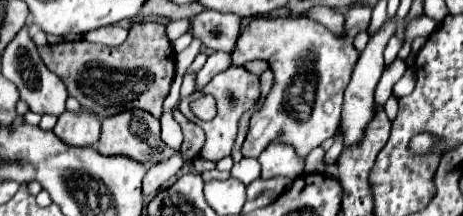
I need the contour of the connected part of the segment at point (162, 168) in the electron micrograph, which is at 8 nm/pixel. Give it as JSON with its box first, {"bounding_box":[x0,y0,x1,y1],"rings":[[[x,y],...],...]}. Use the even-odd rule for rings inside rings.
{"bounding_box":[142,157,186,197],"rings":[[[174,157],[174,159],[168,159],[166,163],[156,163],[154,167],[150,167],[144,177],[144,187],[142,187],[144,195],[154,197],[162,189],[162,185],[184,167],[184,163],[186,161],[182,157]]]}

